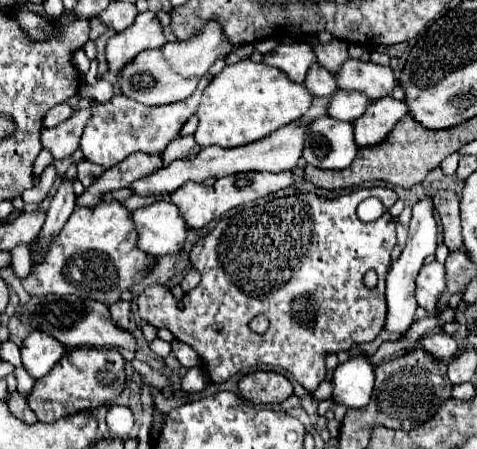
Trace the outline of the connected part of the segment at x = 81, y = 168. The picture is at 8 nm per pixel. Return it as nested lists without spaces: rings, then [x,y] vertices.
[[[82,160],[78,164],[78,180],[84,184],[84,188],[88,188],[90,184],[96,182],[96,178],[104,172],[106,168],[104,166],[98,166],[94,162],[88,162],[88,160]]]

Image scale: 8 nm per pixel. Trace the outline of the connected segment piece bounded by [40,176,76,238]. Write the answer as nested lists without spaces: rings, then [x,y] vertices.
[[[62,176],[62,182],[50,202],[48,216],[46,216],[44,228],[40,232],[40,238],[50,238],[54,232],[58,232],[62,228],[62,224],[70,218],[74,206],[76,206],[76,194],[72,190],[72,180]]]

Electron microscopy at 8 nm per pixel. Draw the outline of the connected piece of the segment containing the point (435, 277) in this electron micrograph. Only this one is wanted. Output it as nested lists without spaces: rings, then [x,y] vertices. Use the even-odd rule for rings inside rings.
[[[440,262],[424,264],[416,280],[416,300],[418,304],[434,314],[436,302],[444,292],[444,266]]]

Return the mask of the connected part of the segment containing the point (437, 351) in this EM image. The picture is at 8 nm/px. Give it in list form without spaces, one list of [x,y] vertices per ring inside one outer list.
[[[438,332],[438,334],[428,334],[422,338],[422,346],[424,350],[428,350],[430,354],[434,354],[438,360],[444,360],[444,358],[454,358],[456,356],[456,340],[450,336],[450,334],[444,334],[444,332]]]

